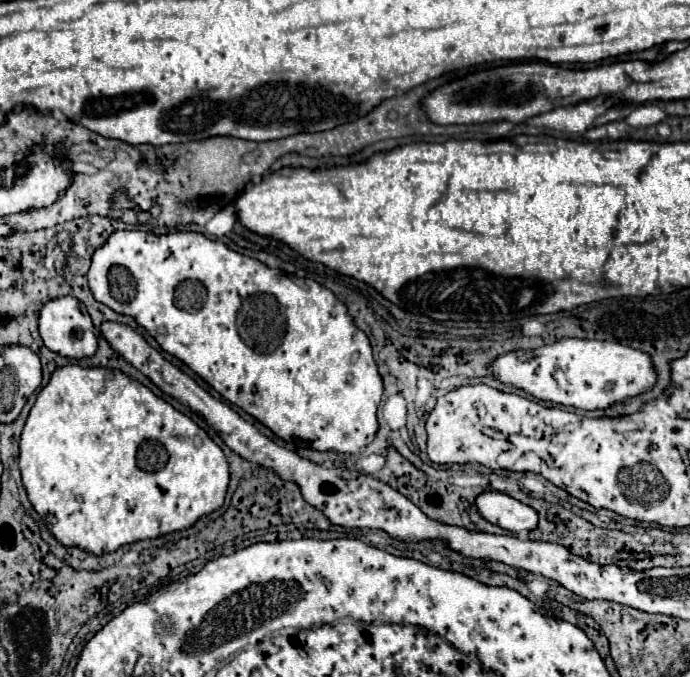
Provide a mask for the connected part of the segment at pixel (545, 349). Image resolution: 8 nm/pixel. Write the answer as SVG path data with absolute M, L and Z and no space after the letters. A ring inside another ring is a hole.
M560 338L536 350L512 350L494 358L490 362L490 370L498 382L512 384L538 400L580 410L604 410L614 402L646 392L656 382L656 372L648 354L608 340Z

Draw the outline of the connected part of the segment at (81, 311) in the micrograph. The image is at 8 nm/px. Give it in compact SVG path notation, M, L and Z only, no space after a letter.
M60 296L60 298L54 298L46 304L42 304L40 316L38 316L38 328L40 328L44 346L60 356L86 358L86 356L92 356L98 348L96 328L92 324L92 318L90 318L86 306L72 296Z

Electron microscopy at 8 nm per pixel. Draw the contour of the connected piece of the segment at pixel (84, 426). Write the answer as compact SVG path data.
M66 364L52 372L50 382L38 392L36 402L24 424L24 430L20 436L20 462L18 464L20 464L24 488L28 492L28 500L32 502L34 510L46 520L54 538L64 546L78 546L78 548L84 548L98 556L104 552L114 552L122 544L156 538L160 534L190 528L200 516L210 514L224 504L224 496L226 496L226 488L228 488L228 462L226 462L222 448L192 418L174 410L166 400L158 398L150 388L146 388L138 380L128 378L120 370L102 368L102 366L82 368L78 364Z

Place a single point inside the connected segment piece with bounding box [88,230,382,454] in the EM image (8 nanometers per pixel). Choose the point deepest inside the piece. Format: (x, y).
(284, 349)

